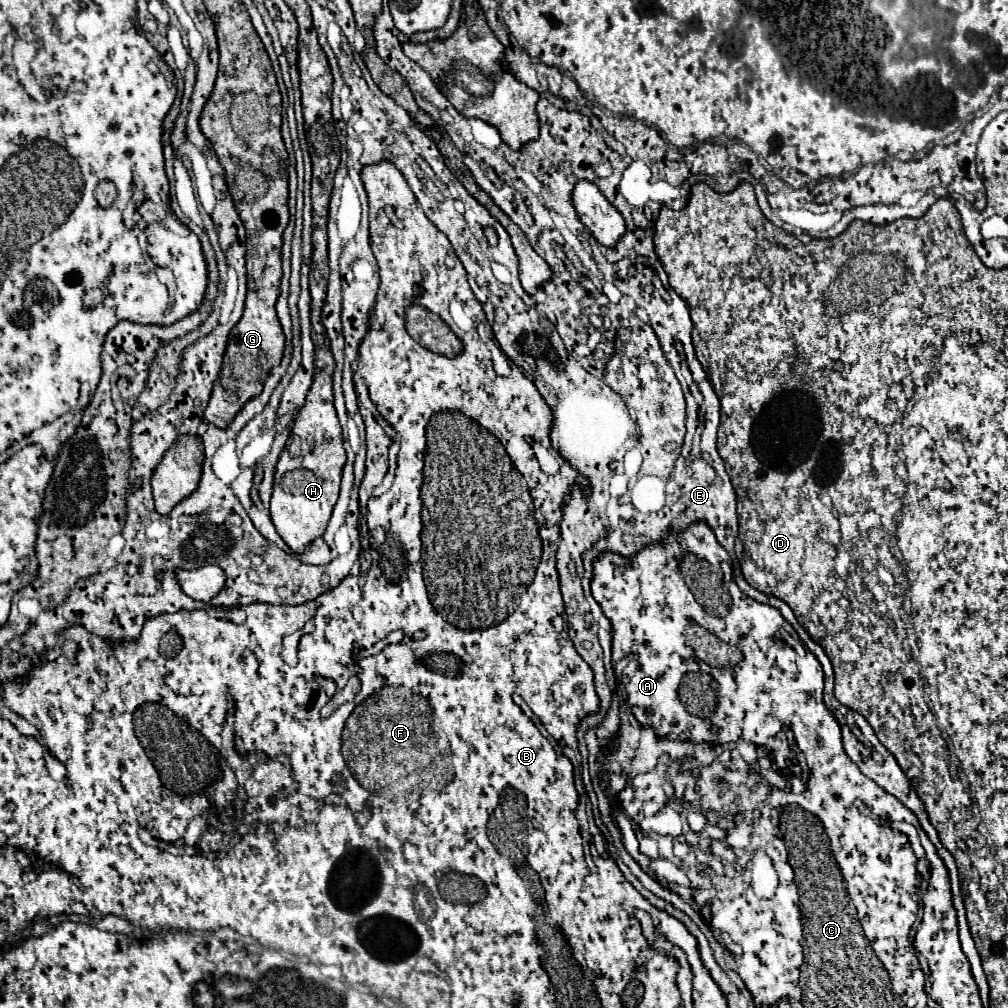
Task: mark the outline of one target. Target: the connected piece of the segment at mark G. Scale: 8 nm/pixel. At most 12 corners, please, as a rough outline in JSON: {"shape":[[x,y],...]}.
{"shape":[[280,252],[246,256],[246,308],[202,414],[226,428],[280,362]]}

